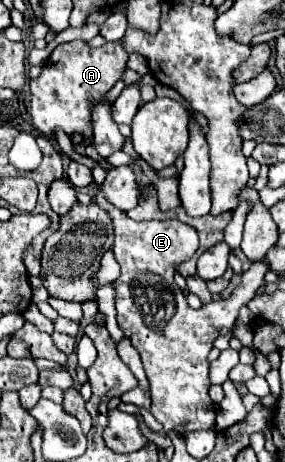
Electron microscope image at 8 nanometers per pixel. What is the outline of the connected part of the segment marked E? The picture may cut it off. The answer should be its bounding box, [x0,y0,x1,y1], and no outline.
[94,192,268,434]

